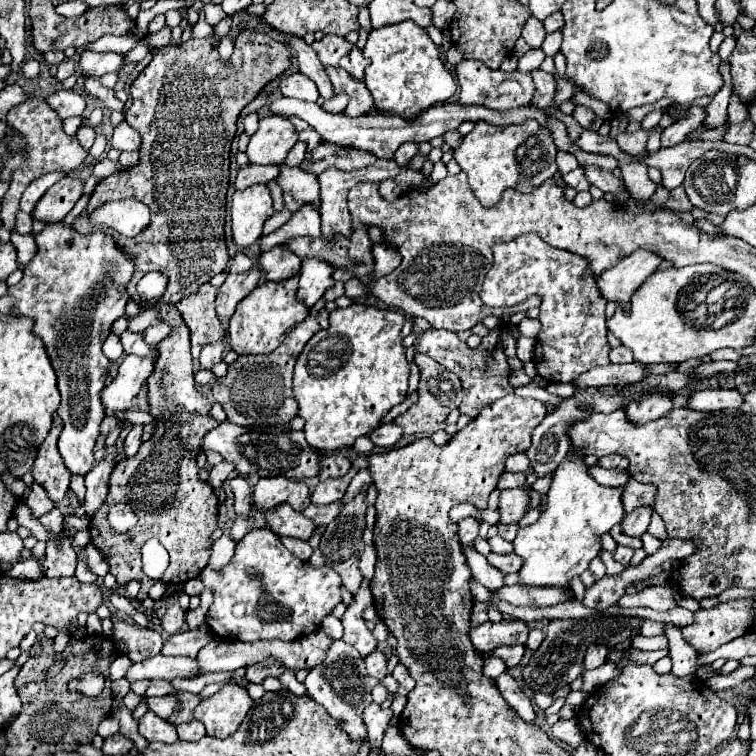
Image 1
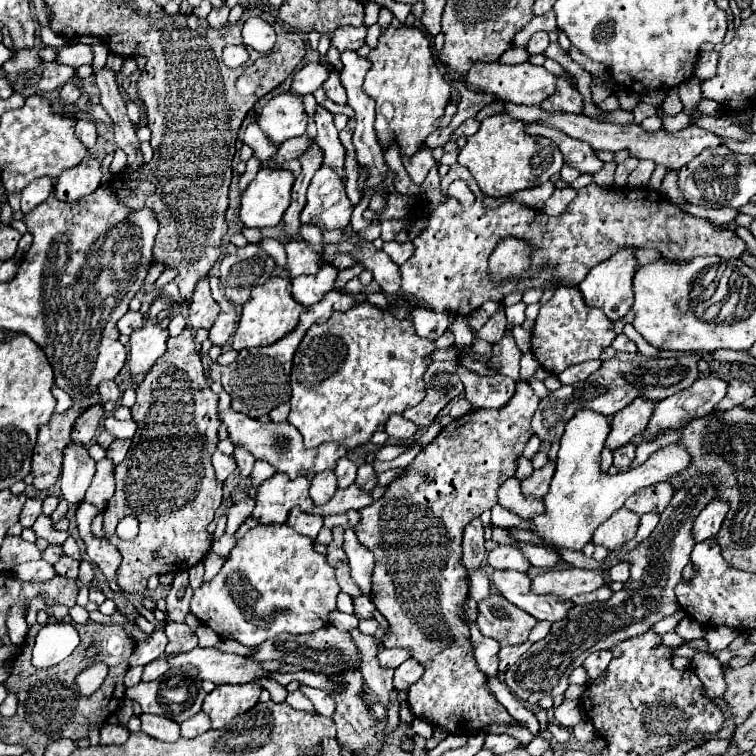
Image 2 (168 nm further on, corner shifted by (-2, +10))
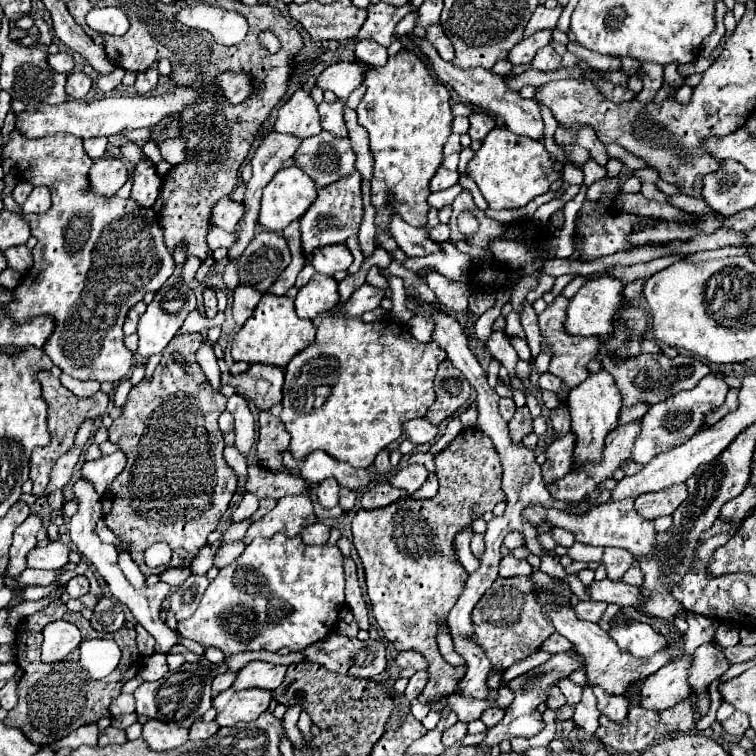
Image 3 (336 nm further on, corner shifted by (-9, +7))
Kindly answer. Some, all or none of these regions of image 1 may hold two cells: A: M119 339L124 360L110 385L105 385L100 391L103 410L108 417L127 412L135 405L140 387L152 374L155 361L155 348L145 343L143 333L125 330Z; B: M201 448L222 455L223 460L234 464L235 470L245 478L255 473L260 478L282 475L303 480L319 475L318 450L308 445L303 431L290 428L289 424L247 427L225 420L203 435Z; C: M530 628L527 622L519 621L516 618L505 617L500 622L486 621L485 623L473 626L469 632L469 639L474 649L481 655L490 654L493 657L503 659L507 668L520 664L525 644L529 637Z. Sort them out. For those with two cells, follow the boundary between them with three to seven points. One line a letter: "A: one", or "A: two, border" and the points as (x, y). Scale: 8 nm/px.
A: two, border (152, 347), (150, 353), (145, 357), (135, 354), (125, 354), (123, 356)
B: one
C: two, border (523, 646), (520, 643), (501, 645), (495, 647), (489, 653)

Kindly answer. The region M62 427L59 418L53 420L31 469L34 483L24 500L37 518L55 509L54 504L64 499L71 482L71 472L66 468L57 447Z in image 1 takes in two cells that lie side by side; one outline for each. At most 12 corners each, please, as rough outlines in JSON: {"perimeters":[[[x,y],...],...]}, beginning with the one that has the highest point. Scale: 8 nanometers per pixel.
{"perimeters":[[[53,420],[31,469],[54,504],[71,482],[57,447],[62,427]],[[35,480],[24,500],[37,518],[55,509]]]}

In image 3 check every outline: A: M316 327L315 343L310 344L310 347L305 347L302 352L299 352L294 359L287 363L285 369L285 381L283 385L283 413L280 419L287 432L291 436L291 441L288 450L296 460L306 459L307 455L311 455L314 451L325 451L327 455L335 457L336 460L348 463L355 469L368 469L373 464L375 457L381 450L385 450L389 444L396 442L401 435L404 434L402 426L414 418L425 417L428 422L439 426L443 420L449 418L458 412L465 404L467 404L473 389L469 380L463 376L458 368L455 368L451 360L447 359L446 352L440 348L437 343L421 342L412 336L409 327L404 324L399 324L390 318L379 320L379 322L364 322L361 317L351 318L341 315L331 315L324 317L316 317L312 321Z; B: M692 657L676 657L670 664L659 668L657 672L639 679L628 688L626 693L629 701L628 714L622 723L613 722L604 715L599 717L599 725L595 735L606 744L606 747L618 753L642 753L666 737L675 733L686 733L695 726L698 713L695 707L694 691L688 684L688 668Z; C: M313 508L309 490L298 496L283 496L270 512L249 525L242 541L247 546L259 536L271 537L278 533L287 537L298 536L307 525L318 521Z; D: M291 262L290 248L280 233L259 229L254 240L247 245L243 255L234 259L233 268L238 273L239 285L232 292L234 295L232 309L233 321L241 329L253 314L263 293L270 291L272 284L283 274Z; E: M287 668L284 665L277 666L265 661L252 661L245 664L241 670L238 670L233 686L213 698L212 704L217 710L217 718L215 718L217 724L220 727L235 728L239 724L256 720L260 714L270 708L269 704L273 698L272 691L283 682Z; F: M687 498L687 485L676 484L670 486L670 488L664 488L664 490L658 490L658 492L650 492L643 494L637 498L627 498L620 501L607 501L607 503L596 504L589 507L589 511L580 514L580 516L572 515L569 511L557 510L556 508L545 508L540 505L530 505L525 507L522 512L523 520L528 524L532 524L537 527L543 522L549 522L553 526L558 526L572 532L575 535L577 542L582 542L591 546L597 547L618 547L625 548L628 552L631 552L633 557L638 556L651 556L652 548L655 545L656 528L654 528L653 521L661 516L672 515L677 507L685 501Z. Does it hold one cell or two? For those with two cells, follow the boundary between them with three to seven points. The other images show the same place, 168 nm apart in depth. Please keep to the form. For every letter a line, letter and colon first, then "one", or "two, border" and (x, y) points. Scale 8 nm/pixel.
A: two, border (446, 359), (437, 366), (432, 383), (435, 399), (426, 410), (425, 416)
B: two, border (646, 677), (640, 687), (639, 702), (654, 710), (669, 709), (688, 696), (692, 690)
C: one
D: two, border (240, 283), (250, 284), (261, 295)
E: two, border (230, 688), (238, 690), (248, 687), (260, 687), (271, 691)
F: two, border (634, 499), (634, 509), (641, 516), (651, 521)

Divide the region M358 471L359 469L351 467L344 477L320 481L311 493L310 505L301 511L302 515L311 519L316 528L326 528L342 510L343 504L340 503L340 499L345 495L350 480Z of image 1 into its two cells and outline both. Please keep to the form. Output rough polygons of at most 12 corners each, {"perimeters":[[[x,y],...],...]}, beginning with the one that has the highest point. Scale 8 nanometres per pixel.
{"perimeters":[[[359,469],[347,475],[320,481],[311,493],[314,505],[340,502],[350,480]],[[343,504],[314,505],[302,515],[316,528],[328,526],[342,510]]]}

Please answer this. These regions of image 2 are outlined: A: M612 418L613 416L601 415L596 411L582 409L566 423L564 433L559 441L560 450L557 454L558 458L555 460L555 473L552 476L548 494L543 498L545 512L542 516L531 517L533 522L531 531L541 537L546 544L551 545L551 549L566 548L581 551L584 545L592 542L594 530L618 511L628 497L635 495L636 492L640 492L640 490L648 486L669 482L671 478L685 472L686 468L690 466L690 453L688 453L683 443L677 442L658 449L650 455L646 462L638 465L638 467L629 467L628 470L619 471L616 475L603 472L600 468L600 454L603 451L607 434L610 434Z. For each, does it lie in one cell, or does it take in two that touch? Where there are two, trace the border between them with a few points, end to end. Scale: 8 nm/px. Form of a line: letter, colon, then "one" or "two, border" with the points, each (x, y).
A: one

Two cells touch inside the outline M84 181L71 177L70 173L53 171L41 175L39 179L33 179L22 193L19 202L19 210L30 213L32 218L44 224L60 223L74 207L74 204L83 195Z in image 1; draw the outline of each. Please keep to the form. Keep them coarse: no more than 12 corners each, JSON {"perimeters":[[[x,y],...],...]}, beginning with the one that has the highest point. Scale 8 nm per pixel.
{"perimeters":[[[53,171],[33,179],[19,210],[31,214],[42,195],[67,174]],[[67,174],[42,195],[32,218],[60,223],[83,195]]]}

